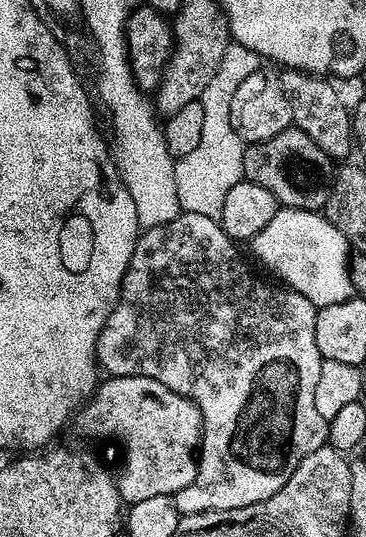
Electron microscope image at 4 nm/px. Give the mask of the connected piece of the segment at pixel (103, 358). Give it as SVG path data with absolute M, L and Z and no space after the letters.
M199 212L180 213L175 220L171 220L162 226L156 226L145 230L138 237L135 244L135 252L131 256L131 264L123 276L121 285L121 301L109 314L107 324L99 332L97 341L97 361L100 369L109 376L151 376L159 380L159 384L167 384L175 392L179 392L185 398L191 399L201 413L201 449L197 464L197 475L187 488L183 488L178 494L172 495L172 500L177 505L178 514L198 514L199 512L211 512L212 510L230 510L231 508L247 508L251 504L266 502L299 468L299 464L311 452L315 452L320 446L326 445L329 437L329 424L326 418L319 416L315 408L315 383L319 380L319 368L321 367L321 353L315 344L315 320L318 307L307 300L299 292L286 288L284 285L272 286L261 278L256 278L249 271L247 263L241 259L241 254L236 250L234 239L223 232L220 221L211 216L199 216Z

